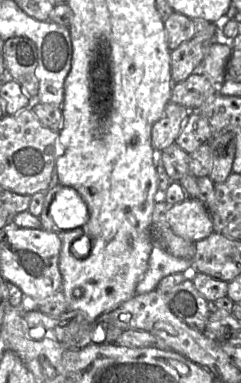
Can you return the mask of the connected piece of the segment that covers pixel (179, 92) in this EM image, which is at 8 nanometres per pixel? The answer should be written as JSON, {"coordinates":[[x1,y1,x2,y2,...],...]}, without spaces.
{"coordinates":[[197,70,185,80,173,84,170,102,182,105,189,111,196,111,216,91,217,88]]}

